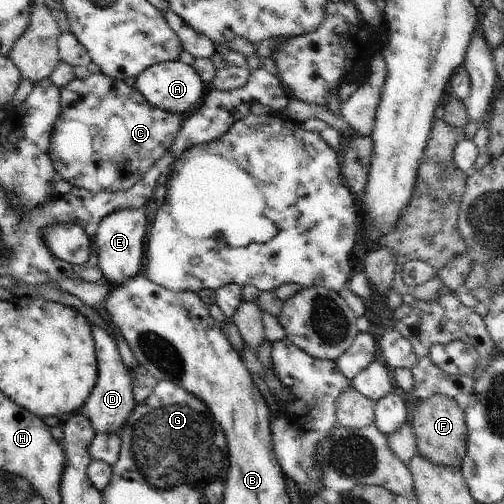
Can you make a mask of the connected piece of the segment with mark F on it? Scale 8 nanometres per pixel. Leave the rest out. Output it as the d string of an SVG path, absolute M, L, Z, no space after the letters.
M440 393L421 401L417 409L411 424L415 432L417 452L437 465L460 469L466 452L465 410L460 408L455 399Z

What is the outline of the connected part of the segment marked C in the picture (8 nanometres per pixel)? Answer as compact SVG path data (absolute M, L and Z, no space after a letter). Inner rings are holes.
M102 73L91 74L85 79L75 78L61 88L60 108L61 113L49 142L53 167L57 175L73 187L83 187L95 193L98 190L109 193L130 190L167 153L184 126L180 113L152 106L136 87Z

